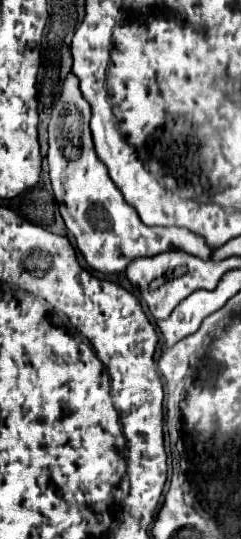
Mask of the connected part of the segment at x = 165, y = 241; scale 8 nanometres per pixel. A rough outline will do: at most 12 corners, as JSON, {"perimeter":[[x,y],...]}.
{"perimeter":[[67,76],[49,122],[49,176],[85,262],[209,260],[187,228],[149,228],[93,150],[91,108]]}

